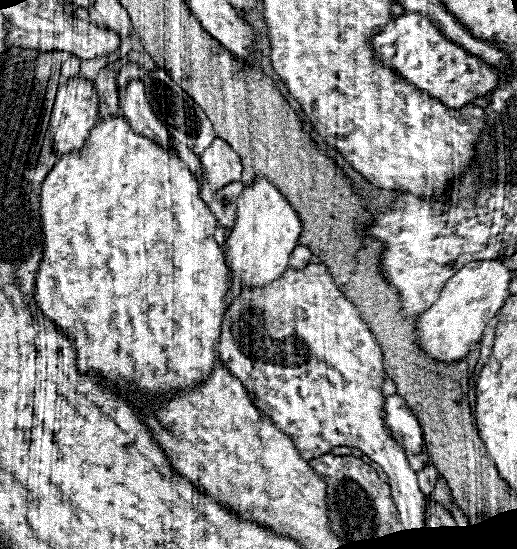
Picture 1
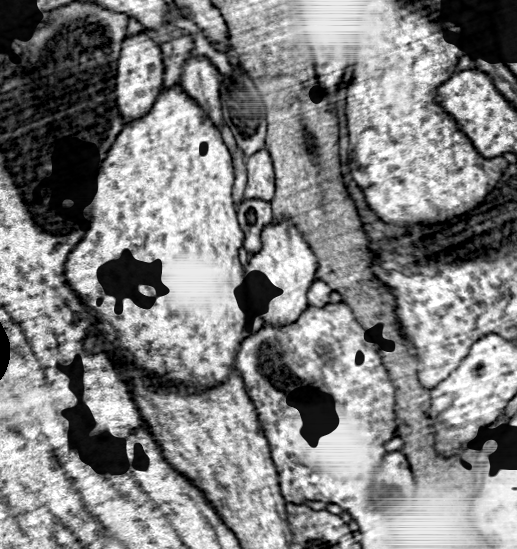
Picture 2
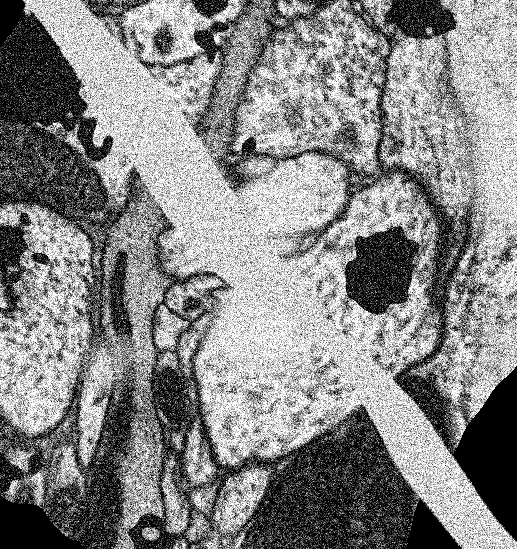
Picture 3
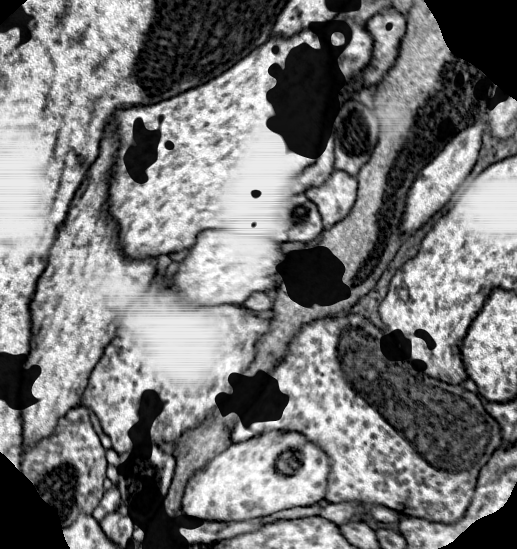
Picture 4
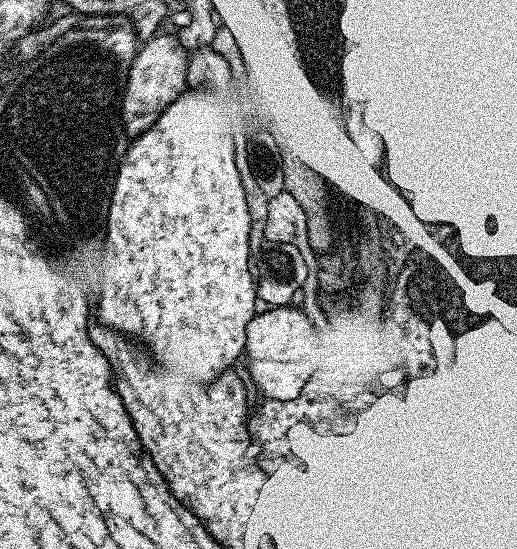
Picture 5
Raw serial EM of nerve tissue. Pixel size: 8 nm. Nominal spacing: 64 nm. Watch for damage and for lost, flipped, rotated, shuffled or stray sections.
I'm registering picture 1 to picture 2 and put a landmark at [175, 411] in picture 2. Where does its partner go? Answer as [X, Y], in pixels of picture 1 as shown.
[169, 408]

